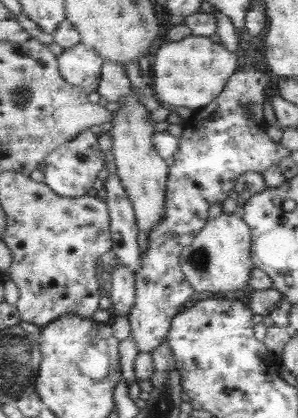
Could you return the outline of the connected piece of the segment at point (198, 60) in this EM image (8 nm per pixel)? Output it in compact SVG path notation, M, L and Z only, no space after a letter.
M189 35L181 42L169 40L155 56L155 97L173 109L191 108L195 113L217 101L228 89L229 82L239 70L237 54L227 50L223 43L213 42L210 37Z

